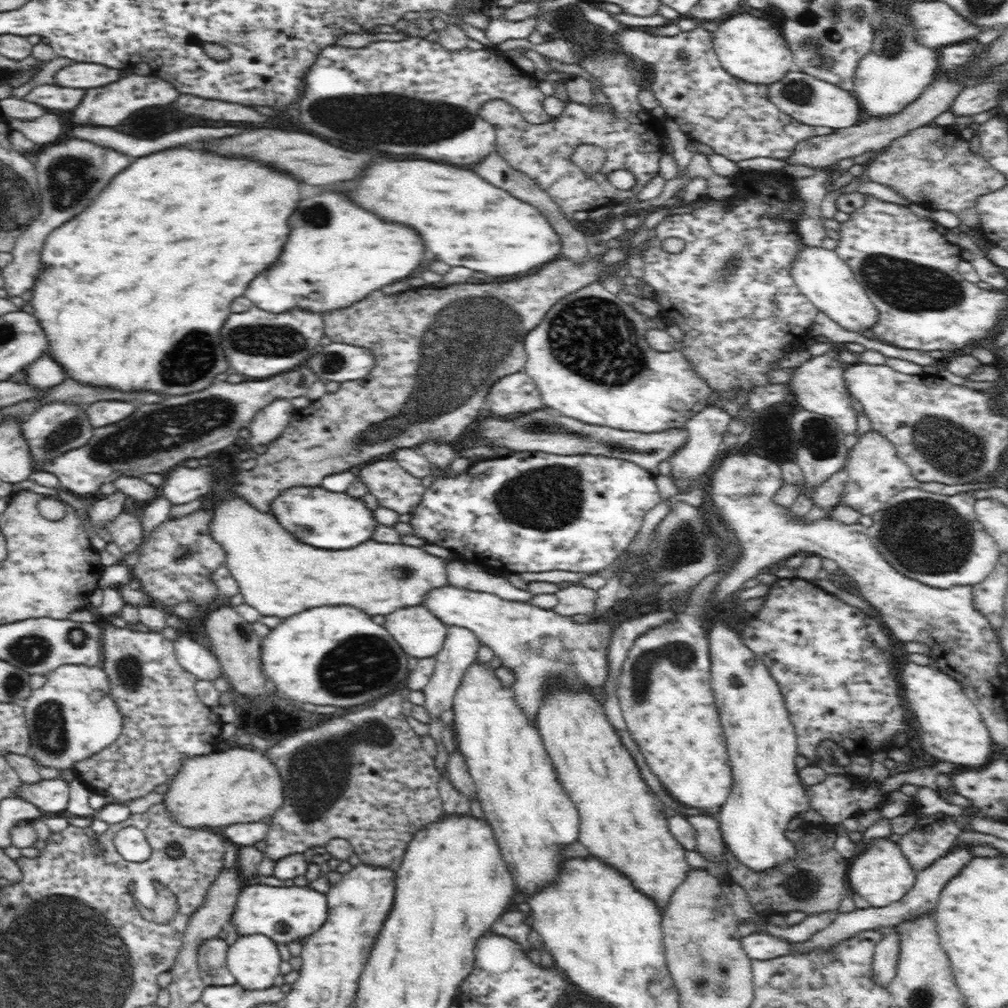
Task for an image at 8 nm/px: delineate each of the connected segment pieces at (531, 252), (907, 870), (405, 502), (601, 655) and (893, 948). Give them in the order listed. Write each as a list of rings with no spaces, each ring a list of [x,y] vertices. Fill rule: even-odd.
[[[378,160],[378,164],[370,168],[370,176],[366,176],[366,180],[342,184],[342,188],[346,188],[346,192],[354,192],[354,196],[358,196],[358,204],[366,204],[366,208],[382,212],[386,220],[402,220],[402,224],[414,224],[414,228],[422,232],[426,248],[432,250],[432,254],[442,262],[448,258],[450,266],[468,266],[472,270],[494,274],[500,280],[508,280],[532,272],[544,266],[544,262],[560,256],[558,238],[540,212],[468,170],[430,160]]]
[[[882,836],[870,838],[867,843],[858,842],[858,845],[862,851],[845,865],[847,888],[860,894],[872,907],[888,907],[898,902],[914,886],[916,878],[914,867],[902,854],[898,841]]]
[[[377,460],[376,463],[357,468],[353,472],[356,475],[355,480],[367,486],[367,498],[376,498],[380,508],[394,510],[398,515],[408,514],[416,504],[421,502],[422,495],[425,494],[426,487],[422,484],[421,478],[410,474],[395,460]]]
[[[451,585],[430,591],[421,605],[434,613],[442,624],[471,630],[480,642],[492,646],[496,656],[504,658],[506,666],[518,672],[518,682],[514,682],[511,690],[515,702],[533,726],[536,726],[539,700],[550,681],[562,681],[570,687],[588,683],[595,700],[604,705],[604,684],[608,682],[608,646],[614,634],[610,624],[574,624],[570,618],[552,610],[540,610],[537,605],[503,600],[494,594]]]
[[[893,929],[882,937],[875,948],[873,956],[872,979],[882,985],[882,989],[888,989],[888,984],[894,980],[896,963],[898,958],[899,942]]]

